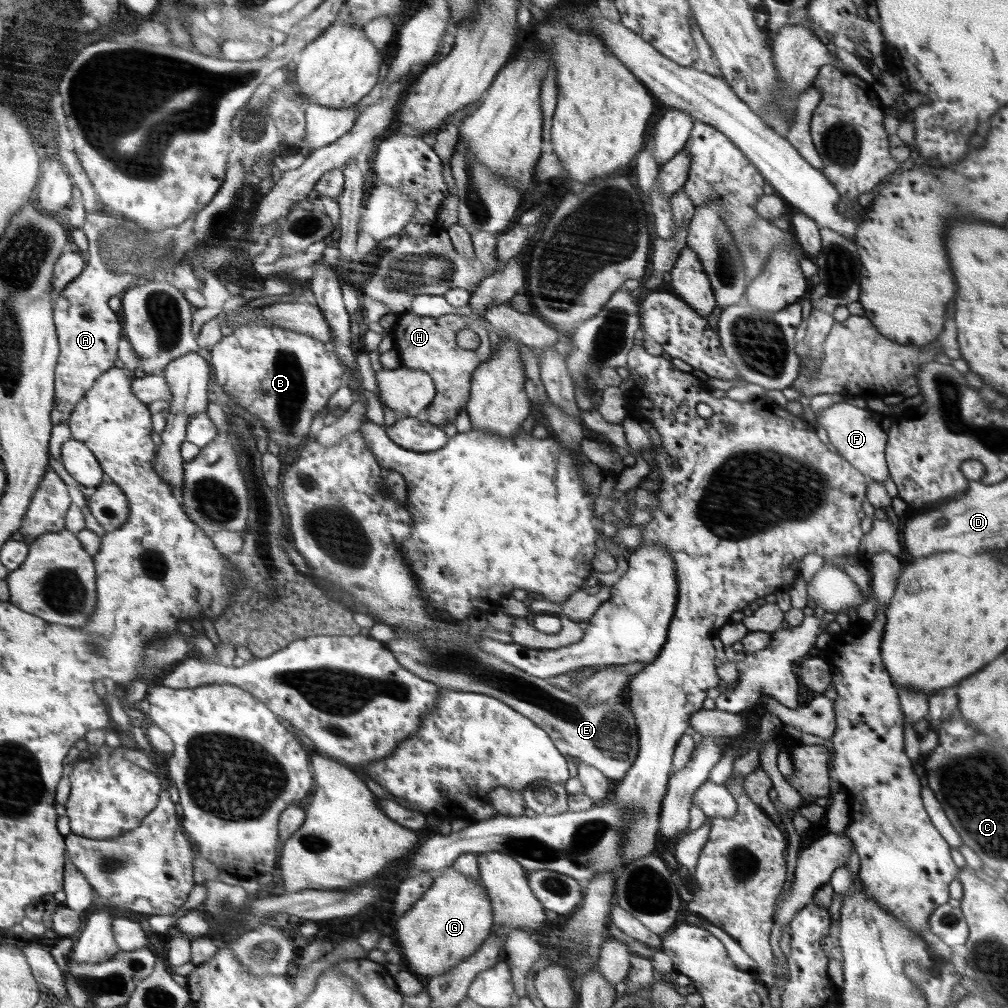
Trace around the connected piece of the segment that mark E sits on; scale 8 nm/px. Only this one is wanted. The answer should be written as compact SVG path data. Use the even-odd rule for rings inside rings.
M392 639L386 645L392 646L392 650L396 650L396 658L400 658L400 662L404 662L404 666L408 666L408 671L412 670L412 674L418 675L422 679L431 680L443 689L477 691L480 694L493 695L507 703L508 706L515 708L520 714L527 715L529 719L533 719L540 727L543 727L564 754L568 754L575 761L581 760L591 764L608 778L622 780L627 776L628 770L631 769L638 756L639 733L635 715L632 713L631 707L620 704L624 700L611 699L600 704L584 702L573 691L564 691L554 687L554 684L548 684L546 679L542 680L542 678L526 674L512 666L512 663L484 652L480 647L475 648L474 645L463 647L462 645L436 643L432 646L432 644L424 644L414 639Z

